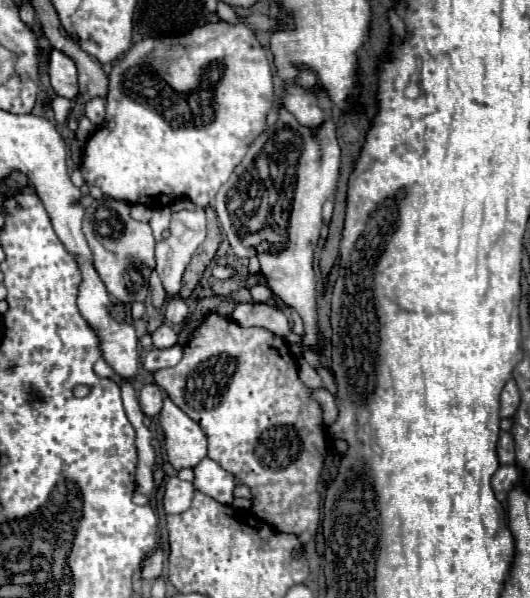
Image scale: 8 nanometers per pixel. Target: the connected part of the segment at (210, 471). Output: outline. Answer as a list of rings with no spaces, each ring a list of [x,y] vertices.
[[[203,458],[195,468],[193,468],[193,486],[195,490],[215,498],[221,504],[231,504],[233,502],[233,490],[235,490],[235,478],[227,470],[223,470],[217,462],[211,458]]]

